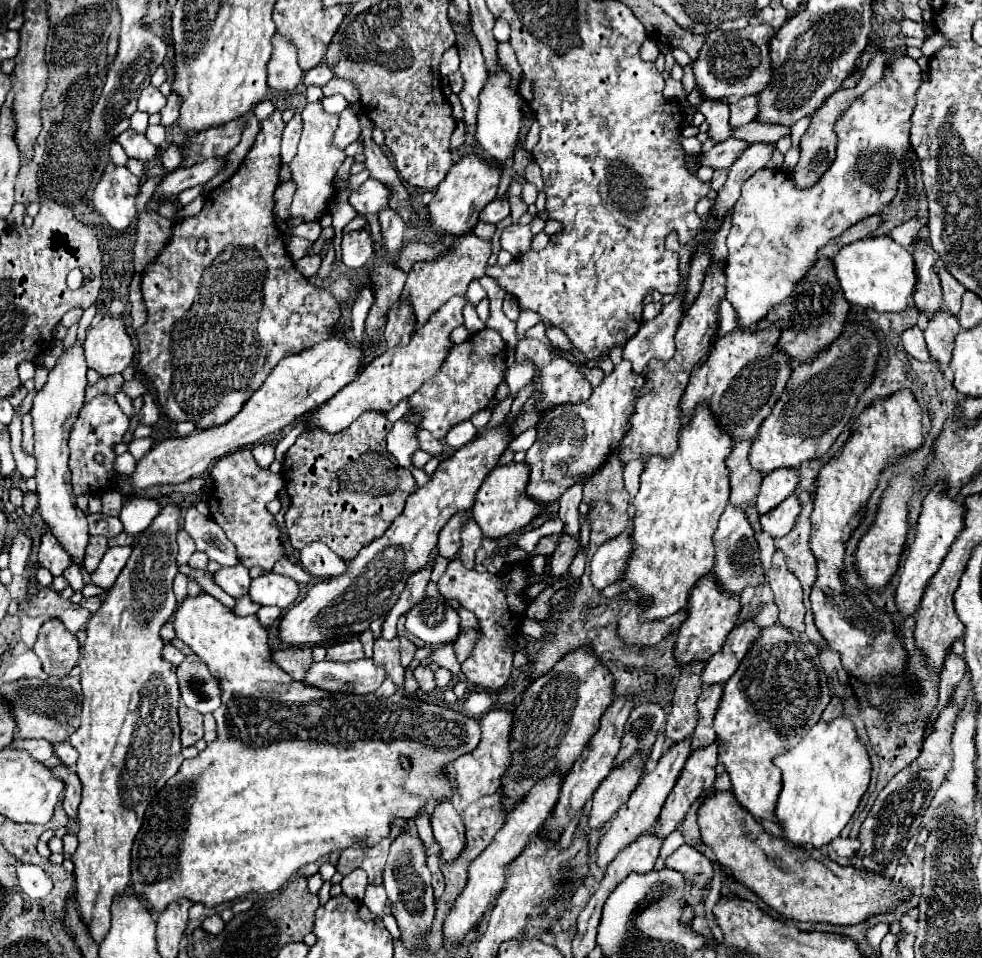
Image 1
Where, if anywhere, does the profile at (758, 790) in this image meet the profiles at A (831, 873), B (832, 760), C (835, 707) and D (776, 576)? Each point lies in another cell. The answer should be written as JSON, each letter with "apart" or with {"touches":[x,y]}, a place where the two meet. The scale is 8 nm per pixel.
{"A":{"touches":[743,806]},"B":{"touches":[780,769]},"C":{"touches":[825,708]},"D":{"touches":[791,629]}}

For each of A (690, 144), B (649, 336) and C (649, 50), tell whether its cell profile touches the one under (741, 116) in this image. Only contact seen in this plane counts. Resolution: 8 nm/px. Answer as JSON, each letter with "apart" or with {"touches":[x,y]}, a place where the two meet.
{"A":"apart","B":"apart","C":"apart"}

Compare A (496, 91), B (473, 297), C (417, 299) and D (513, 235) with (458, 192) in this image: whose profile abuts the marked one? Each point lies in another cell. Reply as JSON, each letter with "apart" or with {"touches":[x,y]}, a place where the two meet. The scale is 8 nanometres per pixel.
{"A":{"touches":[485,156]},"B":"apart","C":{"touches":[460,236]},"D":"apart"}

